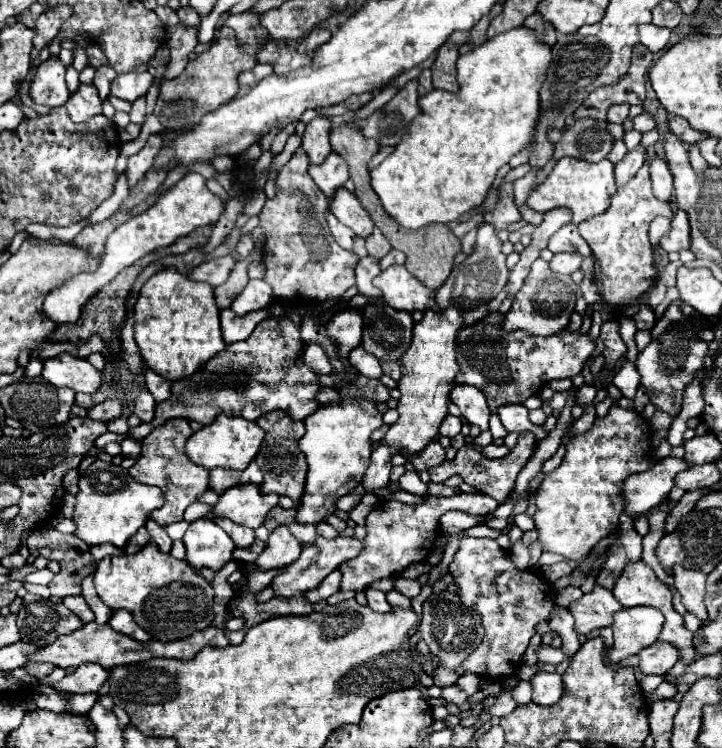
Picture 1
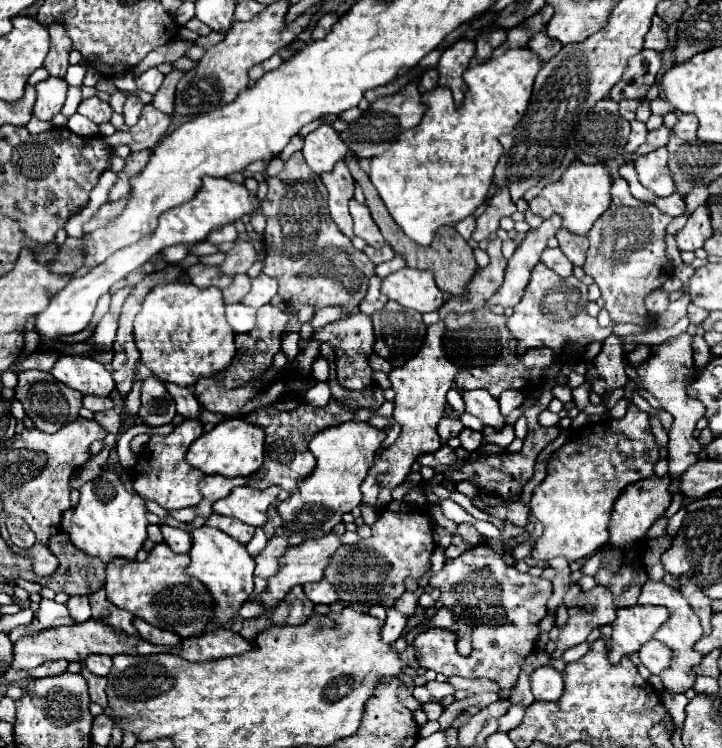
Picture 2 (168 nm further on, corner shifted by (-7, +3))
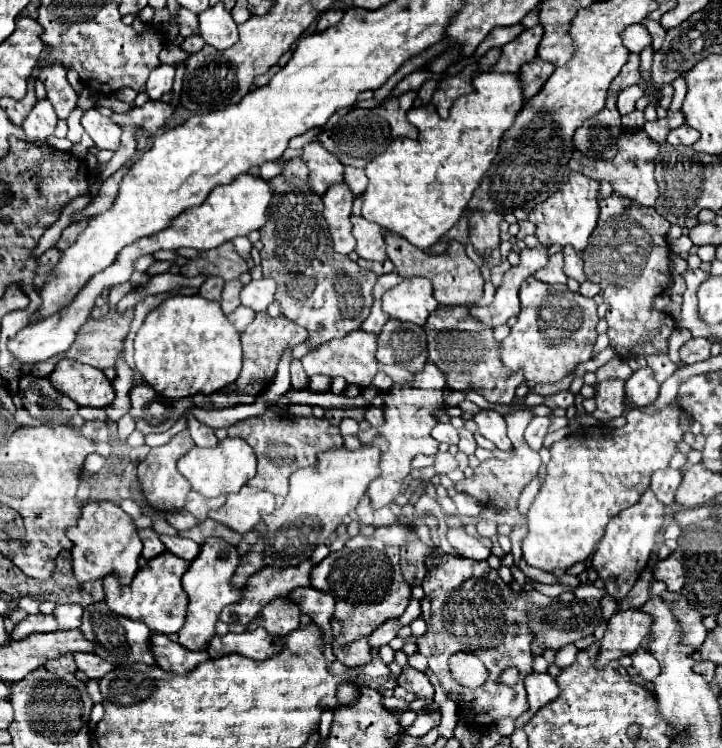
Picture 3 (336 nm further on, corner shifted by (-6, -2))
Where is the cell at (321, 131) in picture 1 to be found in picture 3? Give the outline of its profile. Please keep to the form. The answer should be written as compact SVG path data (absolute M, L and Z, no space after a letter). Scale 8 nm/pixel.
M307 143L301 159L309 167L309 183L313 193L323 195L331 185L343 183L343 165L339 165L337 157L327 153L327 149L319 143Z

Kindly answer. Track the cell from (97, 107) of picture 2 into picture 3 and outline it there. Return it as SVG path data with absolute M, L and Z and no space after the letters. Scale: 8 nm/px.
M95 107L89 109L81 119L83 129L93 139L93 143L99 149L111 149L115 151L121 143L121 129L113 121L109 121L105 115L101 115Z

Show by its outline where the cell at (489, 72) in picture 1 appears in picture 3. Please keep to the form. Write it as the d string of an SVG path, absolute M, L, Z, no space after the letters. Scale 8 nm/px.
M497 71L477 75L473 93L461 95L447 119L439 119L433 105L413 107L407 121L419 129L419 139L397 137L385 153L367 163L369 185L363 193L361 215L427 251L459 223L473 191L497 155L501 135L513 125L521 107L519 77Z

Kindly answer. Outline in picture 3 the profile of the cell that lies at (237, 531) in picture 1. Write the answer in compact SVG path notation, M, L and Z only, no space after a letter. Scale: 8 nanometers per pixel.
M205 519L201 523L197 523L195 527L191 529L185 529L185 531L179 531L181 537L189 537L193 539L195 543L203 545L207 539L211 537L219 537L223 541L227 541L229 545L237 545L241 541L241 535L239 533L233 533L231 529L227 529L225 525L219 525L215 519Z

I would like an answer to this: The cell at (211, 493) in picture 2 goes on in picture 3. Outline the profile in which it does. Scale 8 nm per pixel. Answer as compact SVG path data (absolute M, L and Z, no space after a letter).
M191 491L191 493L187 495L187 501L185 501L185 507L183 507L183 509L185 509L189 515L193 515L197 521L203 521L203 519L207 517L207 511L209 511L209 509L219 509L223 503L225 503L225 495L215 497L215 499L205 499L203 495Z

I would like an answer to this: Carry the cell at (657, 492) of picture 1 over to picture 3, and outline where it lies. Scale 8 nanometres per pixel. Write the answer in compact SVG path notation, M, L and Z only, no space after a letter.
M651 489L641 497L641 501L637 505L623 509L617 517L613 517L609 521L605 537L599 541L599 547L597 547L591 563L597 569L599 577L603 579L607 593L615 601L621 601L631 591L631 587L639 579L641 571L647 567L647 561L655 547L657 533L663 527L663 521L665 521L665 505L655 499Z

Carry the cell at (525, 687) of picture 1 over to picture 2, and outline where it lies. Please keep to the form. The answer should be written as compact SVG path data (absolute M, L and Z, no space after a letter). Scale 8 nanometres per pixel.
M512 704L510 710L508 710L502 718L498 718L498 724L500 724L498 730L502 730L502 732L510 732L512 728L516 728L516 726L520 724L522 716L524 716L524 710L526 710L524 704Z

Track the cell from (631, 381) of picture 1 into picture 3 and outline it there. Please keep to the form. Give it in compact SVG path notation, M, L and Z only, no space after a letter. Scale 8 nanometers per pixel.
M651 355L651 357L647 357L647 365L653 369L655 379L660 385L669 375L673 375L679 369L679 365L673 363L667 355Z

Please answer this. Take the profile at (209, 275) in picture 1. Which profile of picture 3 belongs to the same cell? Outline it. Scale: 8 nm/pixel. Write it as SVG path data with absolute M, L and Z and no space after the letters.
M209 277L201 289L199 289L199 295L209 299L209 301L219 301L221 299L221 291L223 291L223 285L225 281L221 277Z

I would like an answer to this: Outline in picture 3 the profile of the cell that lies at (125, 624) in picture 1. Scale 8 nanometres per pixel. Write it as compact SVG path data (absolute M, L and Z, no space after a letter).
M159 633L151 637L151 647L159 667L173 673L189 673L191 669L195 669L195 665L201 665L209 659L205 651L189 651Z

